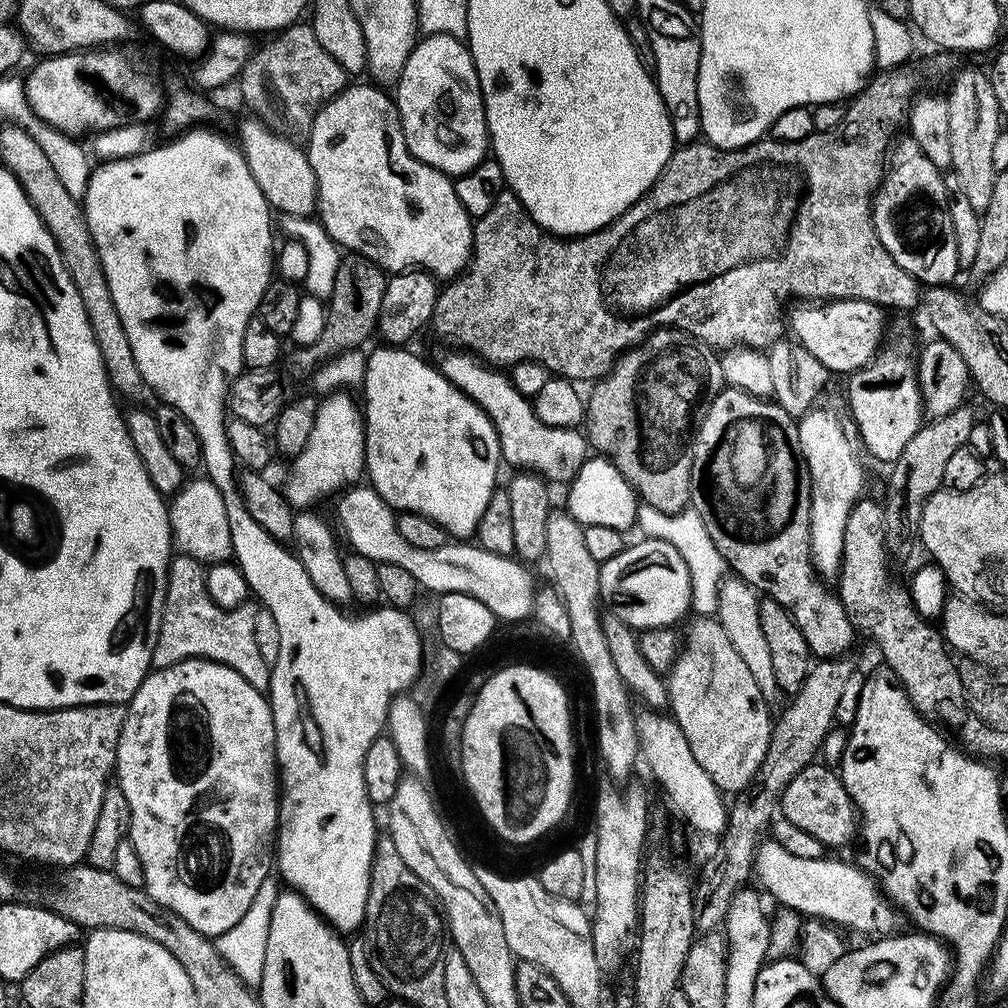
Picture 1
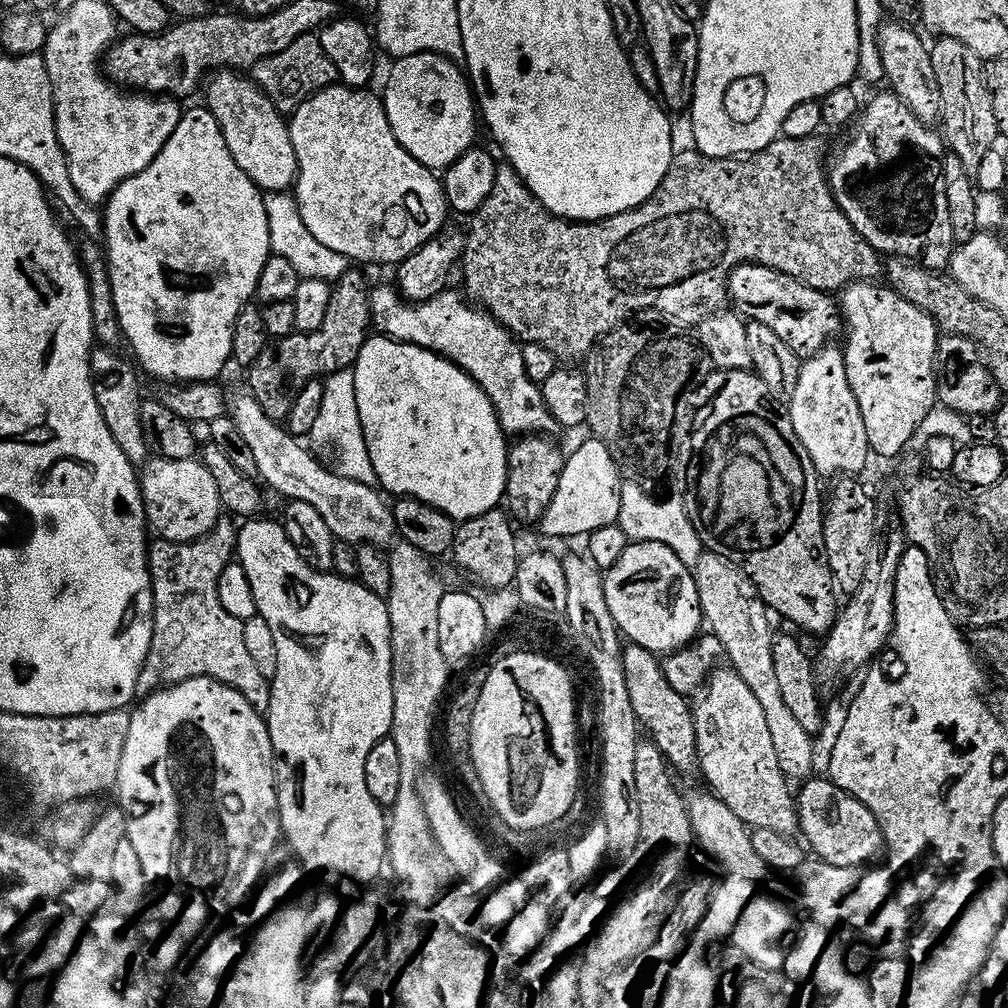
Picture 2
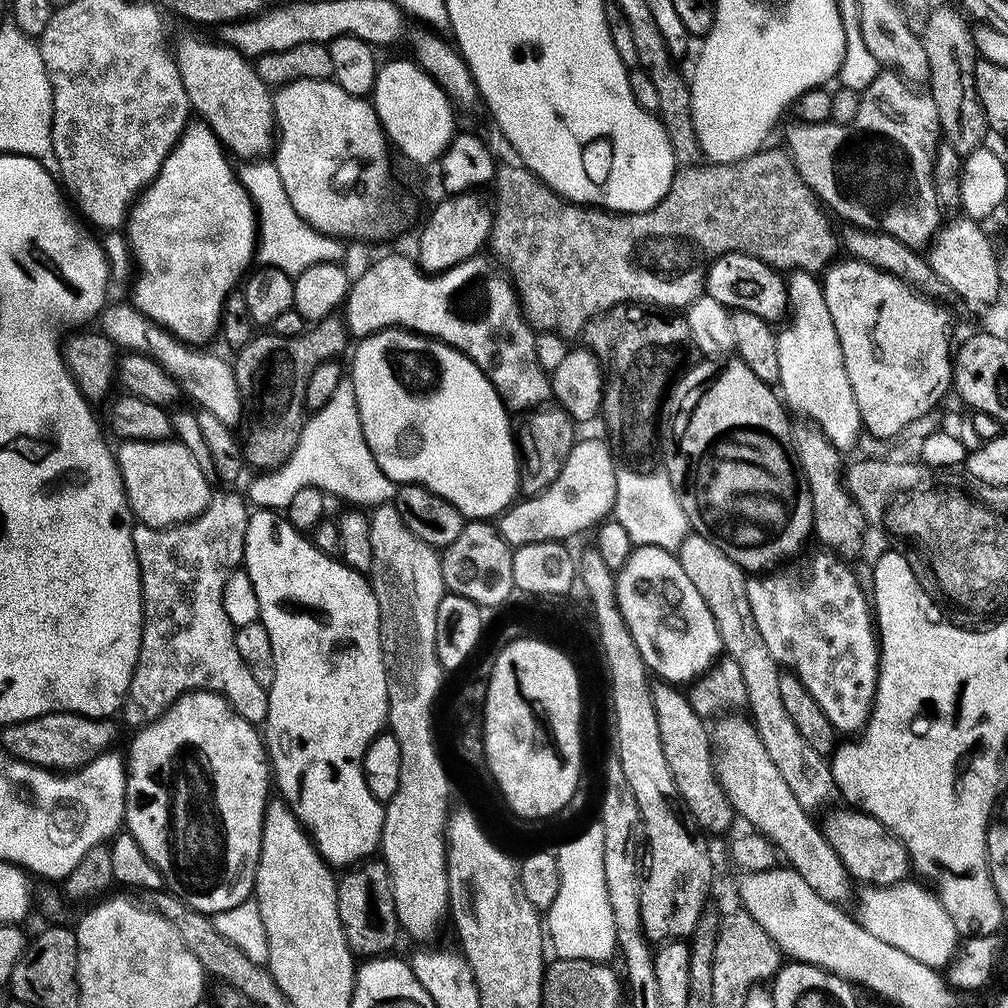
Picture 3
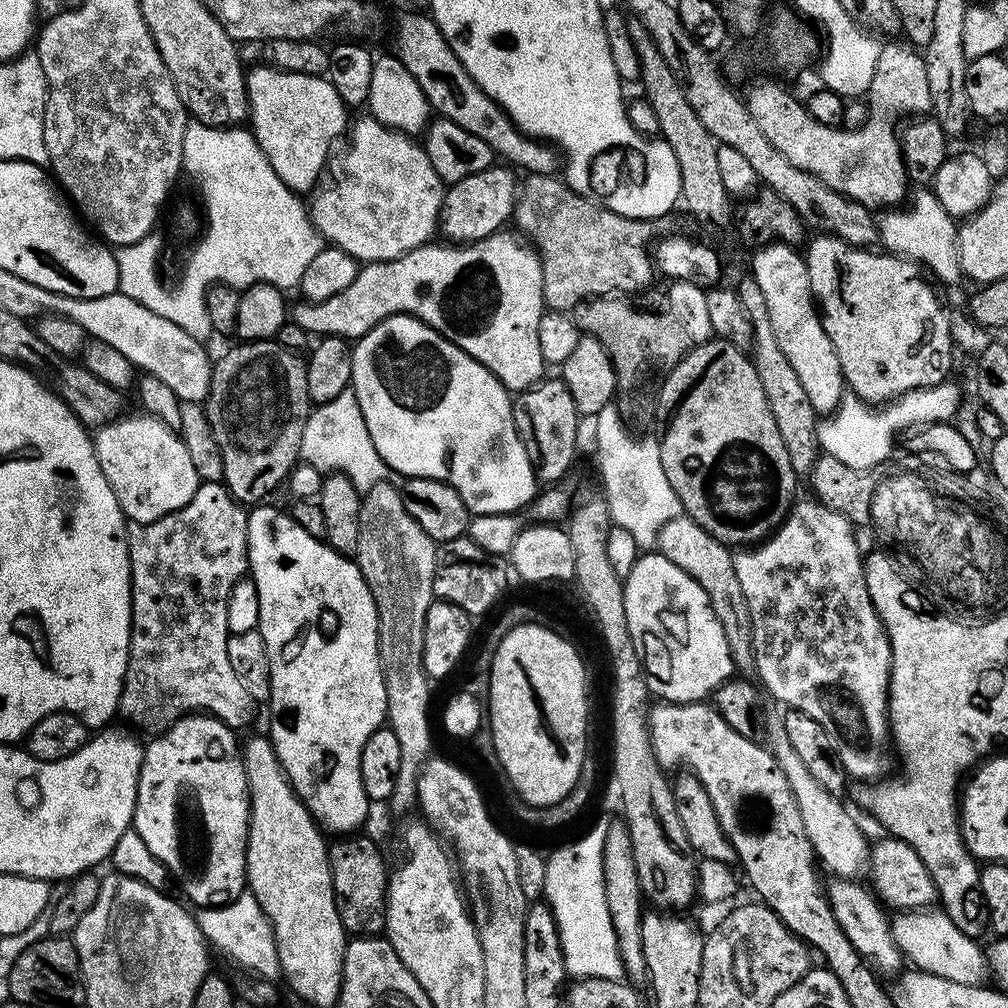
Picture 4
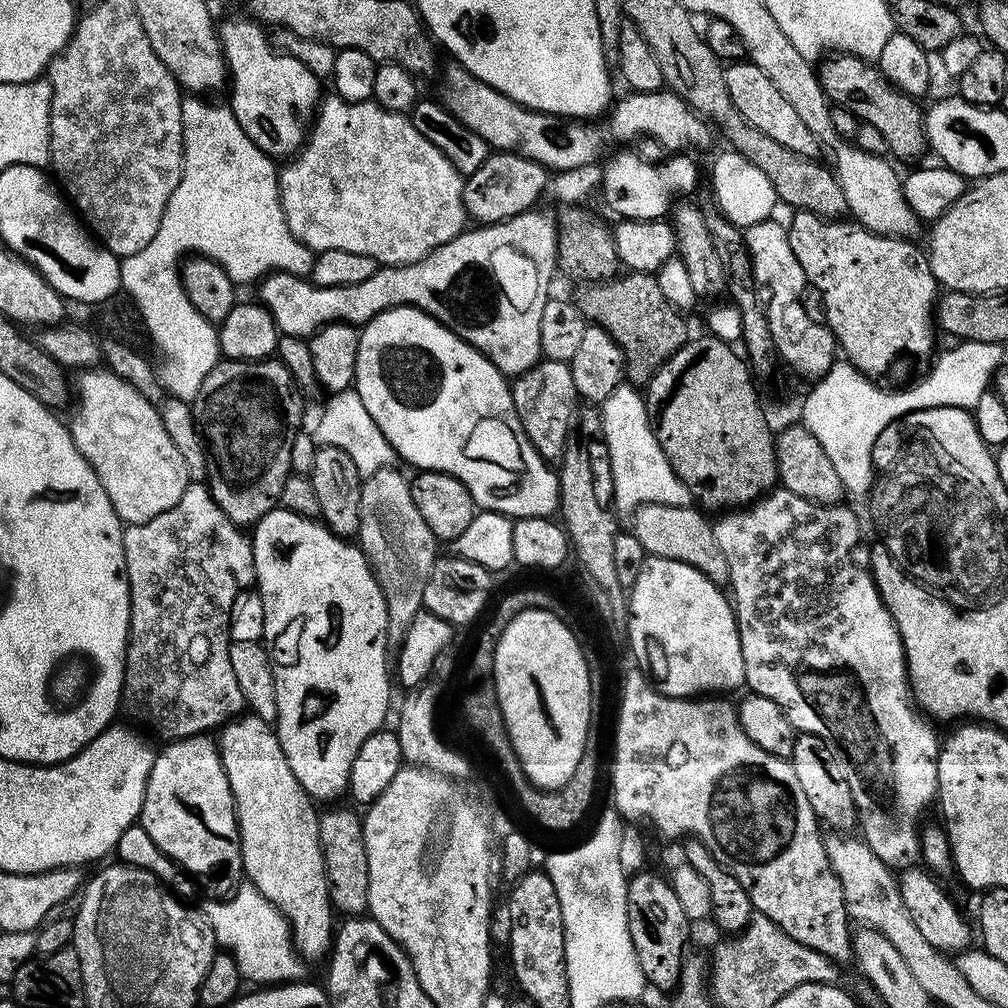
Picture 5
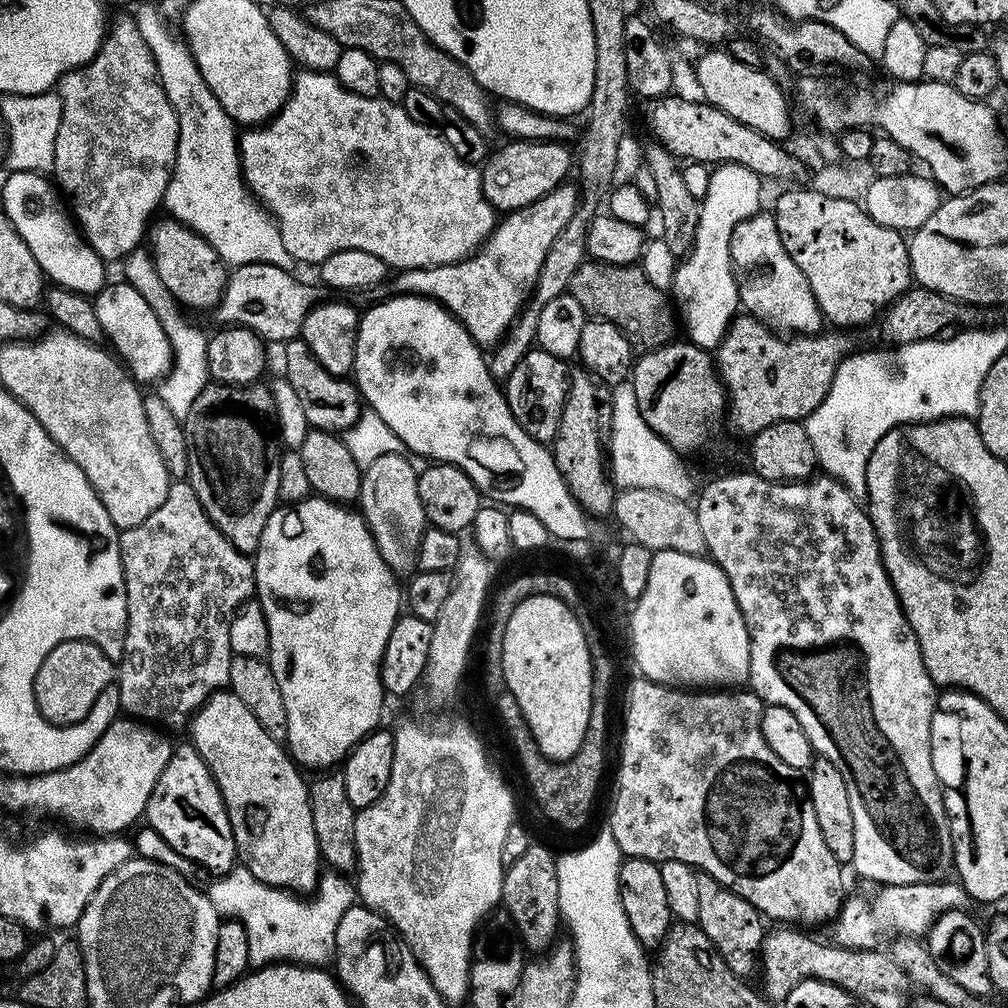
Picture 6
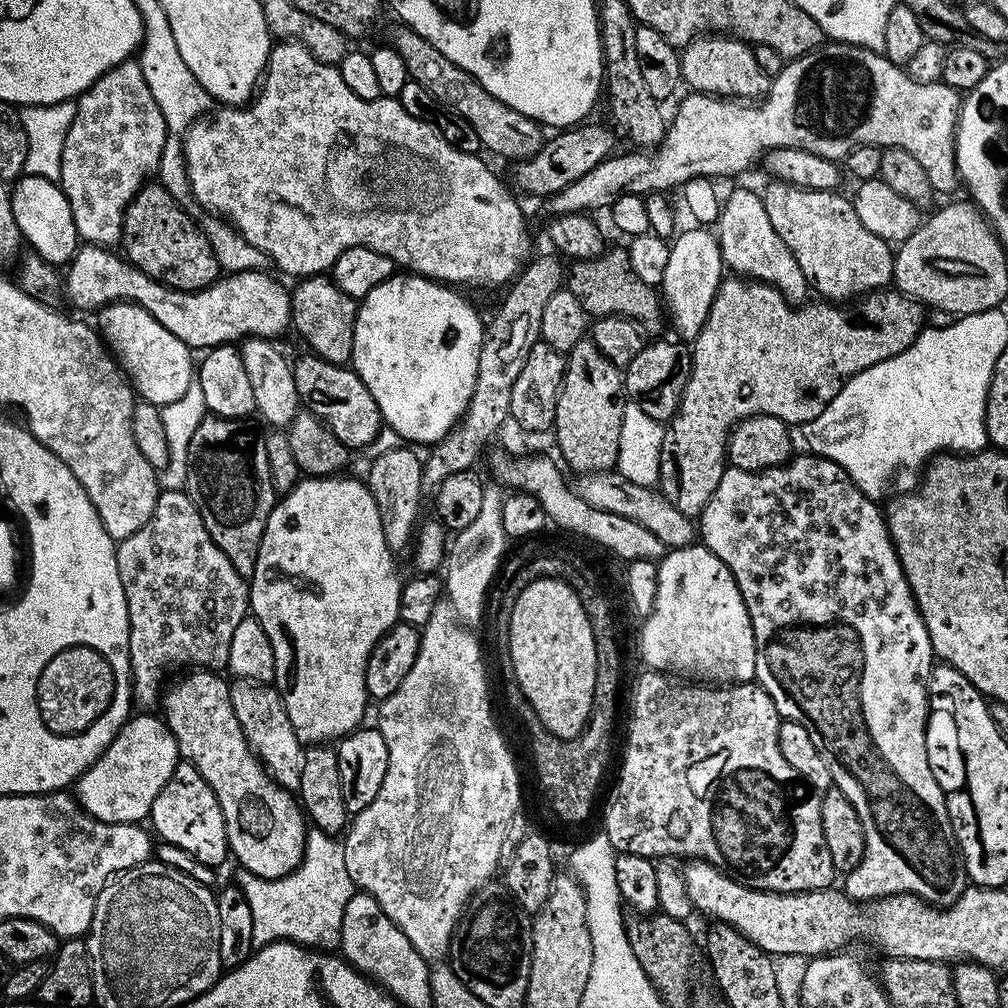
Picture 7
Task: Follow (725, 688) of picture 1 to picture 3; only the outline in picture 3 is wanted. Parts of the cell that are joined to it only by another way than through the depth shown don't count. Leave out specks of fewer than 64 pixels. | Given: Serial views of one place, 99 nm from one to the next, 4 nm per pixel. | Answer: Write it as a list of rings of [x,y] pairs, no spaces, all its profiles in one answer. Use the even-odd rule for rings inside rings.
[[[728,714],[723,718],[717,719],[714,724],[714,748],[718,753],[716,760],[716,772],[720,775],[720,784],[724,788],[724,793],[728,795],[728,801],[732,803],[733,813],[737,817],[740,816],[761,836],[767,838],[771,842],[772,847],[776,849],[781,857],[786,859],[787,867],[797,871],[802,876],[803,881],[807,883],[822,898],[828,900],[831,904],[843,905],[844,899],[848,895],[853,895],[852,887],[854,881],[848,875],[846,866],[842,866],[842,858],[838,858],[838,854],[834,850],[834,846],[830,846],[830,842],[824,836],[821,825],[815,824],[811,820],[809,809],[802,806],[802,802],[798,802],[798,798],[794,798],[794,794],[790,794],[790,786],[786,786],[782,774],[778,774],[778,766],[774,766],[774,762],[770,762],[770,754],[766,752],[766,746],[762,744],[762,738],[758,734],[756,725],[751,719],[744,720],[740,714]]]

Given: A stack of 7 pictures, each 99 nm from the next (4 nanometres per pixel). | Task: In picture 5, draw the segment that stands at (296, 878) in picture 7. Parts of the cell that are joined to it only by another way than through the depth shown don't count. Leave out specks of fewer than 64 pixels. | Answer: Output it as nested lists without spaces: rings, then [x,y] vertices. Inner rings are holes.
[[[251,882],[241,883],[227,898],[212,898],[207,902],[202,911],[216,935],[216,943],[238,962],[245,981],[253,980],[256,986],[275,986],[305,979],[306,961],[296,951],[288,919]]]

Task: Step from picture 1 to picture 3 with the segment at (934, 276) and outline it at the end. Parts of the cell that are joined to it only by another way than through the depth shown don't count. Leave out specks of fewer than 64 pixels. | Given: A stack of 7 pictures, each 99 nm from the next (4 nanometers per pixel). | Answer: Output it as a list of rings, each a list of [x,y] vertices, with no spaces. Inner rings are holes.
[[[881,70],[874,78],[874,82],[870,82],[870,86],[860,93],[860,105],[858,106],[858,118],[854,118],[854,122],[849,124],[802,124],[792,122],[792,125],[784,132],[783,143],[786,145],[786,151],[791,156],[794,166],[798,170],[800,177],[804,179],[804,184],[815,194],[816,199],[829,213],[841,216],[842,219],[848,220],[849,225],[858,228],[868,228],[871,232],[881,232],[882,234],[890,234],[894,238],[898,238],[898,242],[906,242],[906,246],[920,250],[925,246],[931,245],[935,240],[937,232],[942,227],[942,219],[940,220],[940,212],[942,213],[942,205],[939,196],[936,193],[935,182],[935,164],[936,149],[941,143],[942,133],[940,130],[940,119],[938,118],[938,106],[934,106],[931,95],[927,91],[921,90],[919,87],[913,86],[899,73],[891,70]]]

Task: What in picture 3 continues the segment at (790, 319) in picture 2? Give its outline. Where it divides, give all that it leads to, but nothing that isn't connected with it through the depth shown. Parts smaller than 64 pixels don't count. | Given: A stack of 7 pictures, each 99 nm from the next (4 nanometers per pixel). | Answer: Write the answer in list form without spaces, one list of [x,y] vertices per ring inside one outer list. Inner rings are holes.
[[[727,252],[708,265],[704,273],[704,292],[714,298],[714,302],[722,302],[726,309],[758,314],[758,318],[776,322],[790,308],[785,279],[779,276],[777,269],[758,258],[741,252]]]

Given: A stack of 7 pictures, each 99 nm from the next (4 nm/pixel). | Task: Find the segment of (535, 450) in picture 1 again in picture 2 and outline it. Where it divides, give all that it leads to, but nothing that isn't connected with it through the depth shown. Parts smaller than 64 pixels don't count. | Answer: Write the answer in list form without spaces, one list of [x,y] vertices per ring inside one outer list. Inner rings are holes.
[[[391,283],[381,288],[373,287],[370,292],[371,327],[377,333],[388,336],[392,340],[401,340],[407,344],[417,344],[426,350],[444,356],[470,377],[490,398],[492,408],[500,423],[505,437],[530,436],[533,434],[552,434],[558,425],[550,410],[546,410],[546,402],[540,393],[540,386],[535,384],[526,374],[526,366],[522,366],[522,344],[507,328],[502,327],[485,309],[469,302],[459,291],[445,290],[428,300],[409,302],[403,299]]]

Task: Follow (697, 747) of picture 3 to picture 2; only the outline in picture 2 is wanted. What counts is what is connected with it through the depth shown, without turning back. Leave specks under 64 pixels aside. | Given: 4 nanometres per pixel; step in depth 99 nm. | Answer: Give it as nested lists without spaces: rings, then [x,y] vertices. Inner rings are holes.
[[[631,642],[625,643],[622,647],[622,670],[626,674],[626,691],[630,693],[630,706],[634,706],[637,725],[649,732],[645,733],[677,773],[695,773],[700,763],[696,753],[692,709],[686,697],[666,682],[657,653]]]

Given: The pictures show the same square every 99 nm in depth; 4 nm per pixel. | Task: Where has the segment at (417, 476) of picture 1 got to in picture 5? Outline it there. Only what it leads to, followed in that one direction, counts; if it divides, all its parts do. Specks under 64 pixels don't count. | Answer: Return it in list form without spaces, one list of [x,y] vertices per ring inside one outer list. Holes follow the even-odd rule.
[[[402,307],[402,308],[391,308],[390,310],[386,310],[382,314],[378,314],[375,318],[373,318],[369,324],[363,325],[362,331],[360,332],[360,345],[358,346],[358,366],[356,367],[356,383],[354,385],[356,389],[356,393],[362,398],[362,406],[366,406],[367,412],[370,413],[370,418],[374,418],[374,422],[378,426],[378,430],[382,430],[382,434],[386,438],[386,442],[390,442],[390,446],[394,451],[396,451],[397,457],[401,461],[405,460],[408,464],[413,464],[413,469],[423,470],[425,472],[445,472],[446,474],[450,474],[454,478],[458,478],[458,482],[462,482],[462,486],[466,486],[466,490],[470,490],[470,494],[472,495],[472,501],[476,503],[477,509],[492,511],[492,512],[500,512],[502,515],[507,516],[509,518],[519,518],[521,516],[546,516],[551,517],[553,513],[557,511],[560,507],[560,482],[555,471],[552,472],[550,469],[549,461],[543,460],[541,456],[538,454],[538,450],[534,450],[534,446],[531,442],[526,438],[526,434],[522,430],[522,422],[518,422],[518,414],[514,410],[514,398],[512,397],[512,390],[509,384],[509,381],[506,379],[504,373],[498,371],[497,368],[491,362],[485,358],[485,356],[480,353],[473,344],[467,344],[465,340],[462,338],[458,338],[449,328],[445,326],[445,324],[440,324],[433,318],[430,314],[426,314],[422,310],[418,310],[417,308],[410,307]]]

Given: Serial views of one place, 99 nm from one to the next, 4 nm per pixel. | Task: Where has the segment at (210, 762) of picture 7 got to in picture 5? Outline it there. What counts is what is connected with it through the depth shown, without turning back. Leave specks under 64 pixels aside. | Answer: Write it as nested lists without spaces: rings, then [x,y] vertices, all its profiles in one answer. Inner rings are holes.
[[[251,714],[229,720],[219,729],[218,747],[240,827],[243,875],[288,919],[296,951],[305,961],[327,957],[334,939],[334,909],[318,838],[317,805],[302,782],[294,778],[269,721]]]

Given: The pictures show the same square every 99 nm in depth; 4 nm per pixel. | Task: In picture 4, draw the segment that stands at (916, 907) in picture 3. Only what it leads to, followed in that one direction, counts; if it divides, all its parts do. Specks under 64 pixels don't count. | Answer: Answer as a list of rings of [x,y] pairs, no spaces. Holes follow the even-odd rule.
[[[904,910],[891,917],[890,923],[894,942],[901,953],[913,960],[915,967],[921,972],[929,972],[938,978],[950,978],[950,982],[962,982],[966,986],[980,986],[989,979],[988,958],[983,947],[976,945],[977,941],[967,936],[943,910]]]

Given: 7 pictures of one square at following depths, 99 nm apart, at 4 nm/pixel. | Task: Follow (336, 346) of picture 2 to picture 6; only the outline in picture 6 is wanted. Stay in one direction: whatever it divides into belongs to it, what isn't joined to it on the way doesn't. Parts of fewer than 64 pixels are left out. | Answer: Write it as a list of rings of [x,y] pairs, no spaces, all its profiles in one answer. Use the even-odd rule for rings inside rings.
[[[209,382],[205,384],[202,394],[198,394],[198,398],[194,400],[194,406],[190,406],[190,410],[187,416],[183,417],[182,423],[184,433],[188,439],[187,481],[189,486],[194,490],[194,494],[198,494],[198,502],[202,502],[202,510],[206,510],[210,522],[214,522],[214,526],[218,526],[218,530],[222,530],[225,538],[228,539],[238,551],[245,554],[255,553],[256,547],[258,547],[260,539],[262,538],[262,530],[266,526],[266,522],[270,518],[272,511],[278,507],[278,501],[280,500],[280,495],[278,494],[278,474],[280,473],[282,444],[278,439],[276,408],[271,387],[269,387],[267,383],[264,384],[264,382],[242,384],[239,386]]]

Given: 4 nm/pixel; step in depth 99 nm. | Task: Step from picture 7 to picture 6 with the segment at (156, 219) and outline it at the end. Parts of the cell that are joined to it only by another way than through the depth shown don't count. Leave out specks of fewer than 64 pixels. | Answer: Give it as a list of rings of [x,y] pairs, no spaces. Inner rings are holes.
[[[157,219],[150,232],[150,255],[152,264],[158,270],[156,279],[166,286],[176,303],[185,309],[211,313],[220,305],[228,285],[229,265],[218,254],[218,250],[214,250],[214,246],[210,246],[210,242],[206,242],[206,238],[202,238],[194,229],[187,228],[180,220],[163,219]]]

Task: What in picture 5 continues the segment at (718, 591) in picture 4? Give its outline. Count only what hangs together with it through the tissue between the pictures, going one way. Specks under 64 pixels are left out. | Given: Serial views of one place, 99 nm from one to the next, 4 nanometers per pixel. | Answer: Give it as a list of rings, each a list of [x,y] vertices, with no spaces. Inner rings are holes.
[[[646,504],[640,506],[630,516],[630,530],[642,542],[649,556],[661,556],[678,562],[686,562],[694,566],[706,578],[715,584],[724,586],[728,582],[728,563],[726,554],[722,554],[718,542],[714,539],[713,521],[707,520],[705,513],[699,507],[668,506]]]

